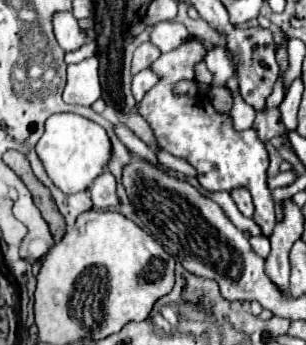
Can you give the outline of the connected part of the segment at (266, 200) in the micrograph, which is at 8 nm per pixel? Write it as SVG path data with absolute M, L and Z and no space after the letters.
M191 37L175 51L161 55L151 65L151 71L159 77L159 83L143 97L143 101L137 105L137 111L151 125L161 149L169 151L171 155L187 159L197 169L197 181L205 191L215 193L215 191L233 191L237 187L247 187L255 203L253 219L259 221L263 235L269 237L275 227L275 211L273 211L271 189L267 187L269 153L265 149L265 143L257 137L257 131L253 127L245 131L237 131L233 127L231 115L219 113L213 107L213 103L211 109L203 107L203 99L199 95L175 93L175 85L179 81L195 81L195 65L203 61L205 53L207 53L205 45L199 39Z

